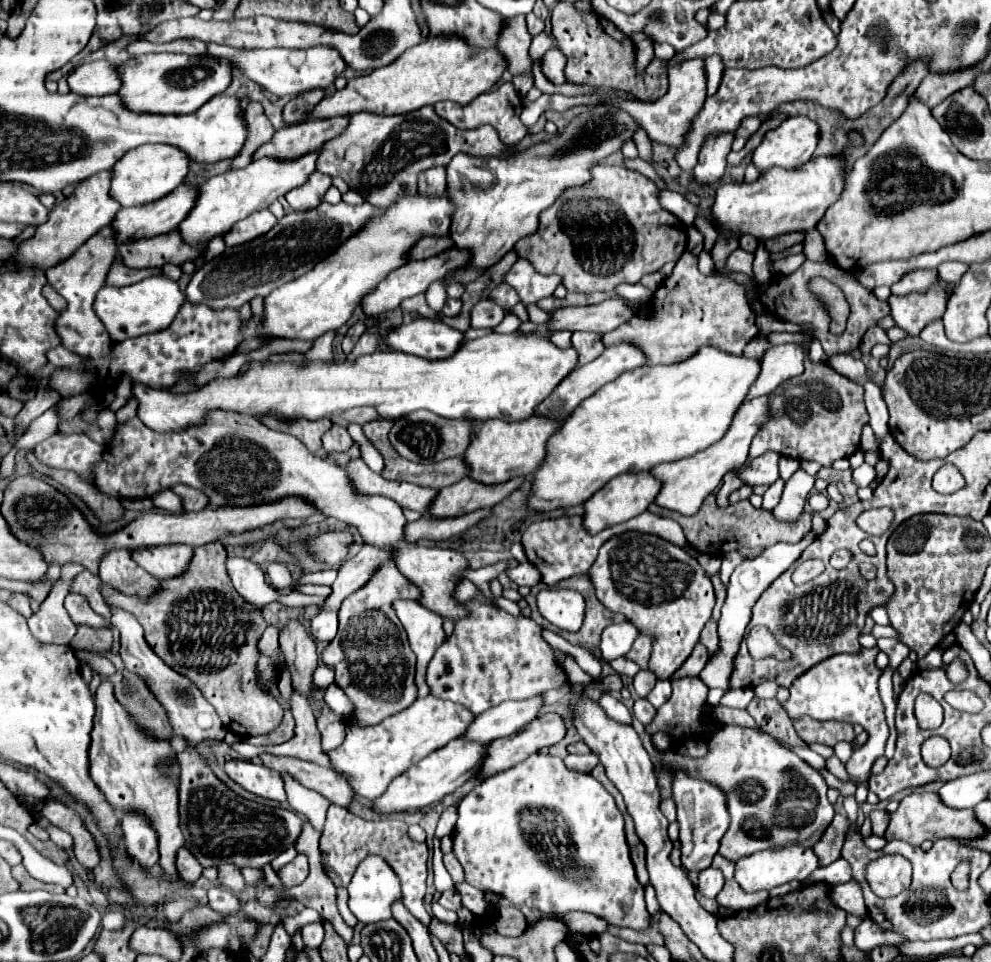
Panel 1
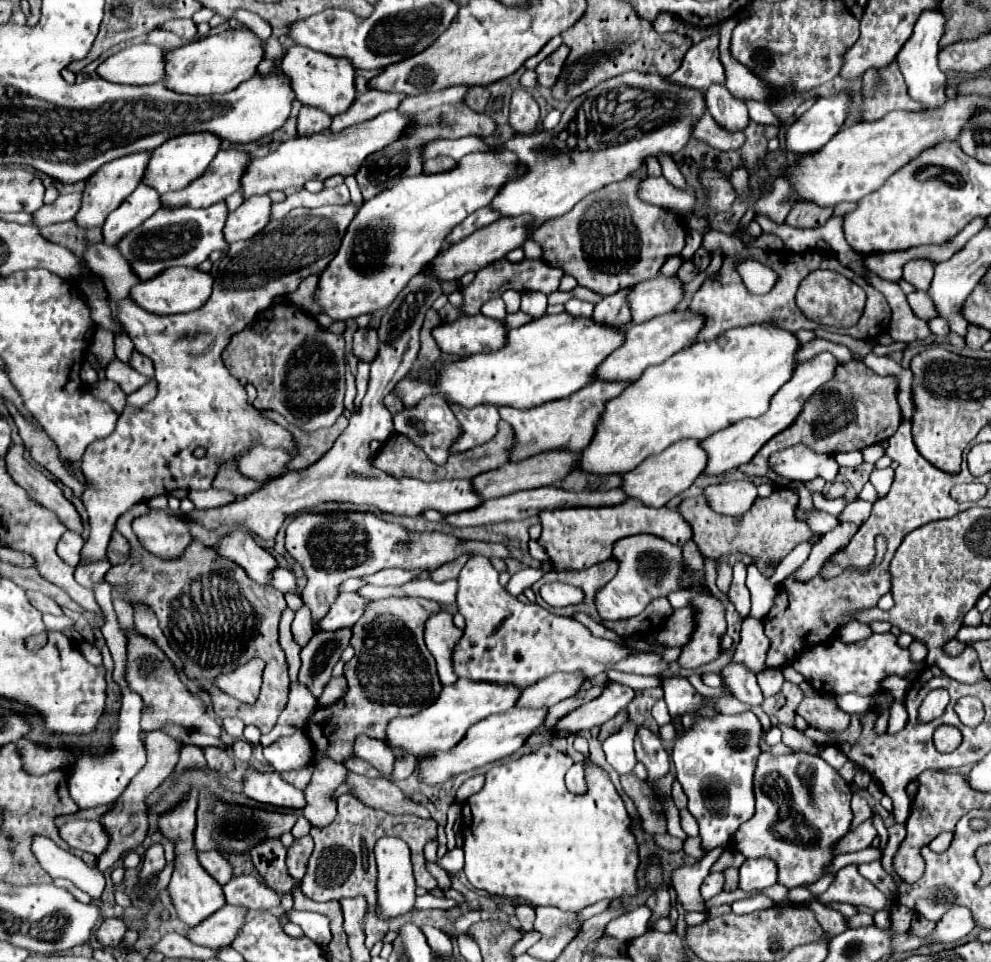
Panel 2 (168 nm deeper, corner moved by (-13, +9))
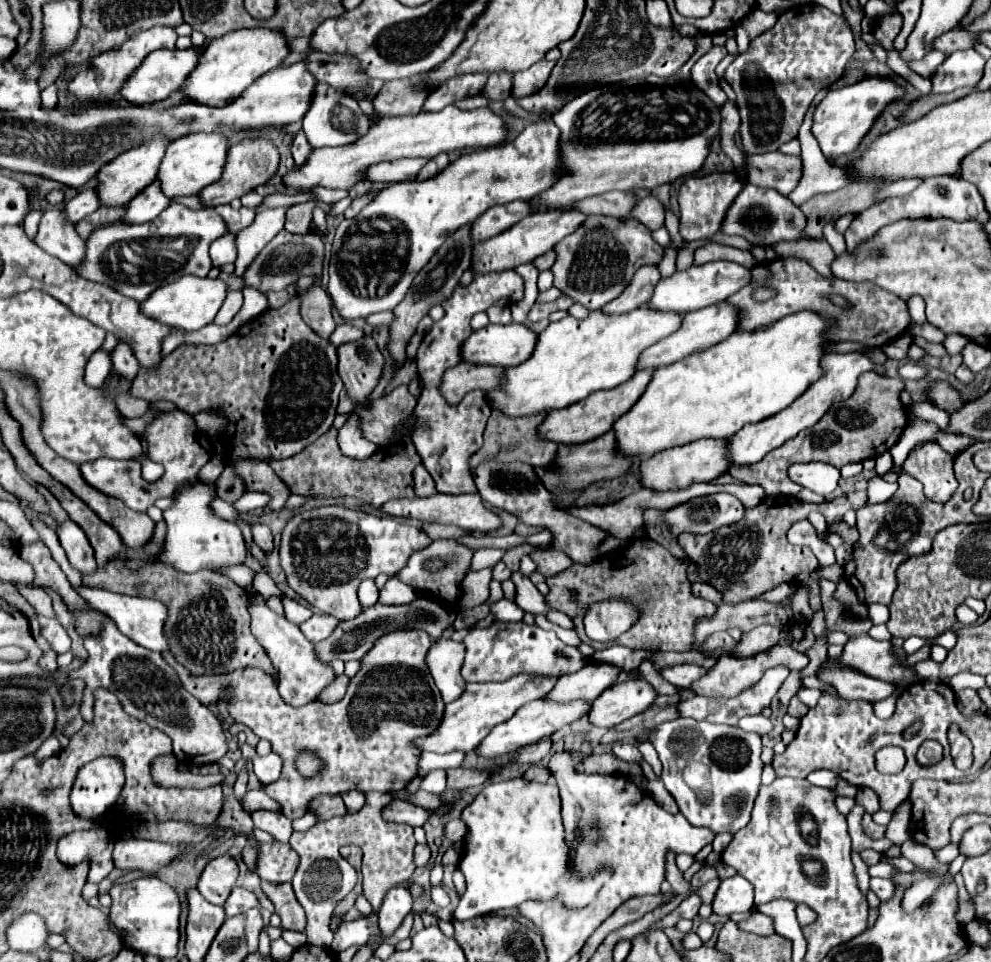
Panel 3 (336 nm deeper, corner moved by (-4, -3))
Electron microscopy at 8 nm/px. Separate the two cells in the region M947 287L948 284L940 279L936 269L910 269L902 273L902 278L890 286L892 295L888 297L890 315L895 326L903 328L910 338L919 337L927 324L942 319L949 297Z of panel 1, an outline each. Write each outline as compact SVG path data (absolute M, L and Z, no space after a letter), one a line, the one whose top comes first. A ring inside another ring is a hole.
M910 269L902 273L902 278L890 286L894 296L909 295L912 293L926 293L936 287L939 272L936 269Z
M938 279L936 287L926 293L889 296L890 315L895 326L903 328L910 338L919 337L927 324L942 319L949 297L947 287L944 280Z

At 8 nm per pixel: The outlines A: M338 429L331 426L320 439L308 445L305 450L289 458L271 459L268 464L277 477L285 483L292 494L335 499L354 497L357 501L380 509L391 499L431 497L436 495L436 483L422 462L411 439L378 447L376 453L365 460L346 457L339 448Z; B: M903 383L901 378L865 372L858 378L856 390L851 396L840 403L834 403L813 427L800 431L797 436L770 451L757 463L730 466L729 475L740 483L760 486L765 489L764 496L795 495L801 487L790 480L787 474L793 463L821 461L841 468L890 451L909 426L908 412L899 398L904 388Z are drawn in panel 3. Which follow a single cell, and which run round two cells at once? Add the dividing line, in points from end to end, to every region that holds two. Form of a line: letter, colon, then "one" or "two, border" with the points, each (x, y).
A: two, border (420, 462), (412, 470), (415, 495)
B: one

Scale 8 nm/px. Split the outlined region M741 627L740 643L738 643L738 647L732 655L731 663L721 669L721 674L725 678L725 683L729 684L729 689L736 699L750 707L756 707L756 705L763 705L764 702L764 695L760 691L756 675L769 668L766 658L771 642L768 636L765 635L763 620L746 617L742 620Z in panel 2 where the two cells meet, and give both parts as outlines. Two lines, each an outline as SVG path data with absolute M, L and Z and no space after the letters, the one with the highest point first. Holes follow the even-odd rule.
M746 617L741 627L740 643L732 655L731 664L741 665L756 676L769 668L766 658L771 642L765 635L763 620Z
M728 664L721 669L725 683L729 684L732 694L742 703L750 707L763 705L764 695L760 691L757 678L741 665Z

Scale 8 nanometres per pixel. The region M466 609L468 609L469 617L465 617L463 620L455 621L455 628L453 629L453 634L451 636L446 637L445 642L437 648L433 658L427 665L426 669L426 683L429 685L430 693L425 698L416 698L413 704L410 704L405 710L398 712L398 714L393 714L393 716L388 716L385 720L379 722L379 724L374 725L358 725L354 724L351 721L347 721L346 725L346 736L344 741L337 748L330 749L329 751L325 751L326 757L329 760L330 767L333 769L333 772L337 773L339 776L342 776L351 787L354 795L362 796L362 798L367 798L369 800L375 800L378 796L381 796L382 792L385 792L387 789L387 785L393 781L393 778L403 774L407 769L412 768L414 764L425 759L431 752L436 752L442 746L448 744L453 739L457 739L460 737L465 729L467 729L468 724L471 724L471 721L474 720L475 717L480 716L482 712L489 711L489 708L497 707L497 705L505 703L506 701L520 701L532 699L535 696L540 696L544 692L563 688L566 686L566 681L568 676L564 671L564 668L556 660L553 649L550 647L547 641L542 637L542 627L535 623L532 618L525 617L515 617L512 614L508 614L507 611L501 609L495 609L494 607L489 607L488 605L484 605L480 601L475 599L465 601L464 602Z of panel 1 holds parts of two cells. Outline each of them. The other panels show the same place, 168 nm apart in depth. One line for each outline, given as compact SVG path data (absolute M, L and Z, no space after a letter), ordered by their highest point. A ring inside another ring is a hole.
M475 599L464 604L469 617L455 621L453 634L427 665L426 683L432 696L459 704L477 717L506 701L532 699L566 686L568 676L532 618L517 618Z
M429 693L425 698L417 697L405 710L388 716L379 724L358 725L347 721L344 741L325 754L333 772L342 776L354 795L375 800L393 778L460 737L475 717L465 707L437 699Z

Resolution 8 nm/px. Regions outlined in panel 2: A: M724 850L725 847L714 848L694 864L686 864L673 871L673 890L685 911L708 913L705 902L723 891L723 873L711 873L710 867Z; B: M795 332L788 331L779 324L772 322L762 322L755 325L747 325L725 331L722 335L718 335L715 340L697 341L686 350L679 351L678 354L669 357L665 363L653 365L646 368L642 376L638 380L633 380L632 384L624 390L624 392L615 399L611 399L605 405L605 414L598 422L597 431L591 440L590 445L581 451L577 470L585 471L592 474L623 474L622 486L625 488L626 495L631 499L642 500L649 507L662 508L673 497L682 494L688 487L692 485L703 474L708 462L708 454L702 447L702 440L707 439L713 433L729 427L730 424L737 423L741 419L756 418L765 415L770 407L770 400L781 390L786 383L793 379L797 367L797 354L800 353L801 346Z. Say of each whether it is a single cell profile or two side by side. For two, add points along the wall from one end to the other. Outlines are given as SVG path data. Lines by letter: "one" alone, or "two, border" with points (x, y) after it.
A: two, border (710, 872), (699, 886), (699, 894), (705, 901)
B: two, border (701, 440), (692, 437), (678, 439), (660, 452), (647, 456), (623, 474)

